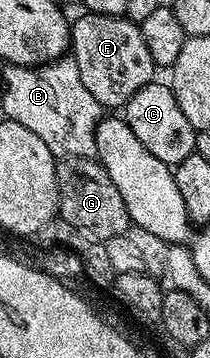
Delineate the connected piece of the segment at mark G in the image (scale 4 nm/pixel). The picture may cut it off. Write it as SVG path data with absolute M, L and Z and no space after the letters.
M62 158L57 164L57 208L60 221L94 240L119 236L131 223L127 204L119 196L119 188L111 184L105 167L92 158Z

